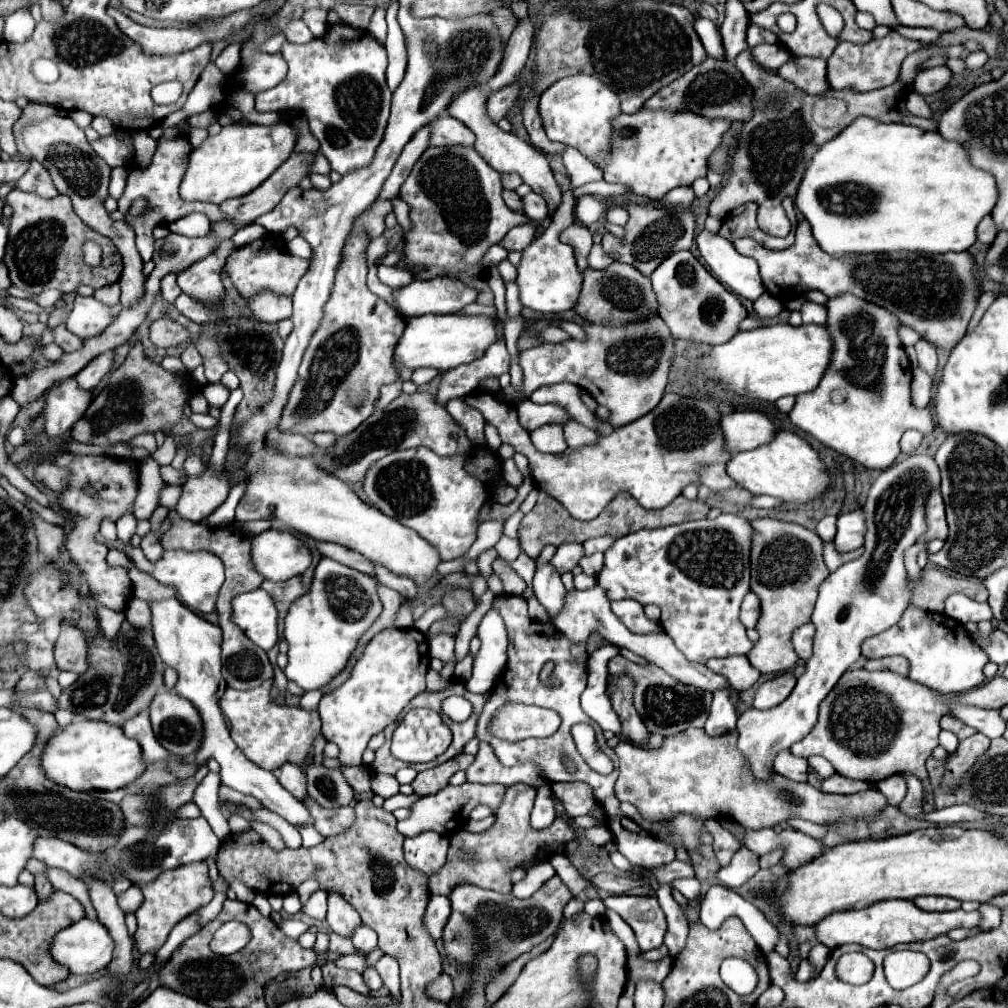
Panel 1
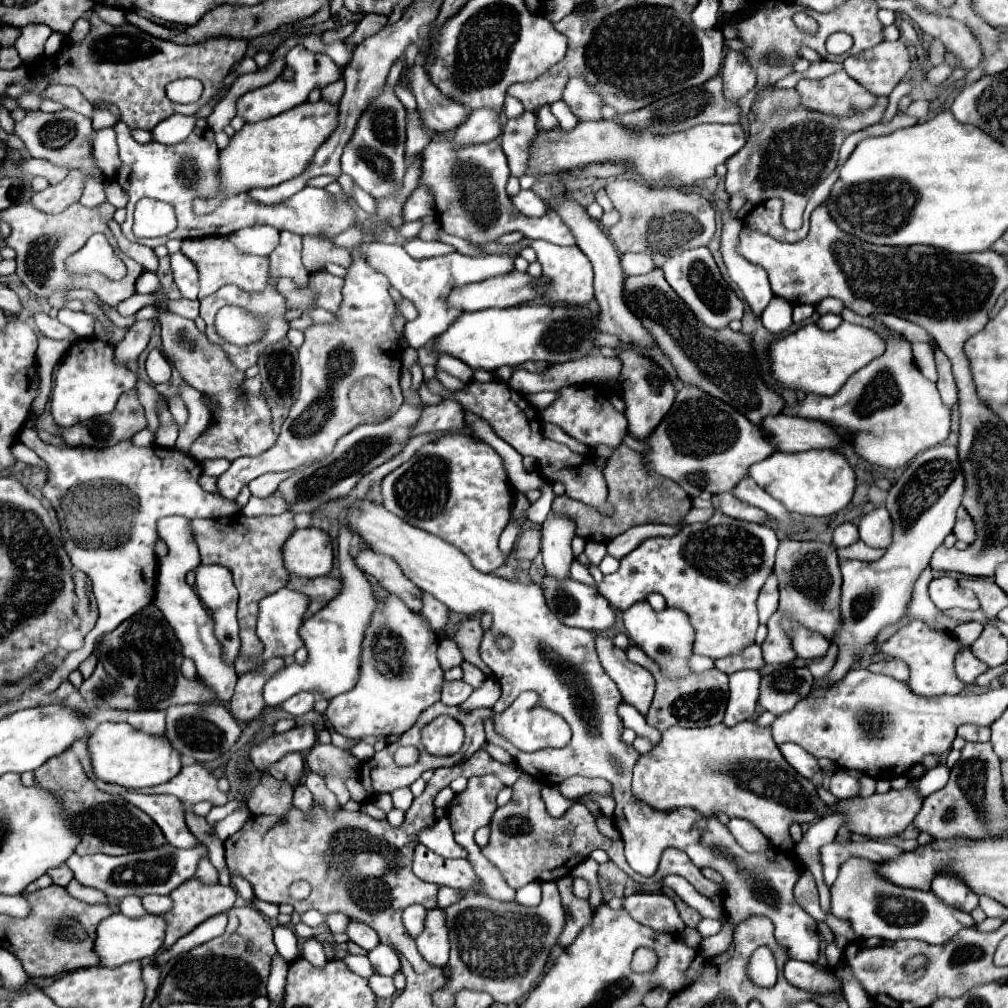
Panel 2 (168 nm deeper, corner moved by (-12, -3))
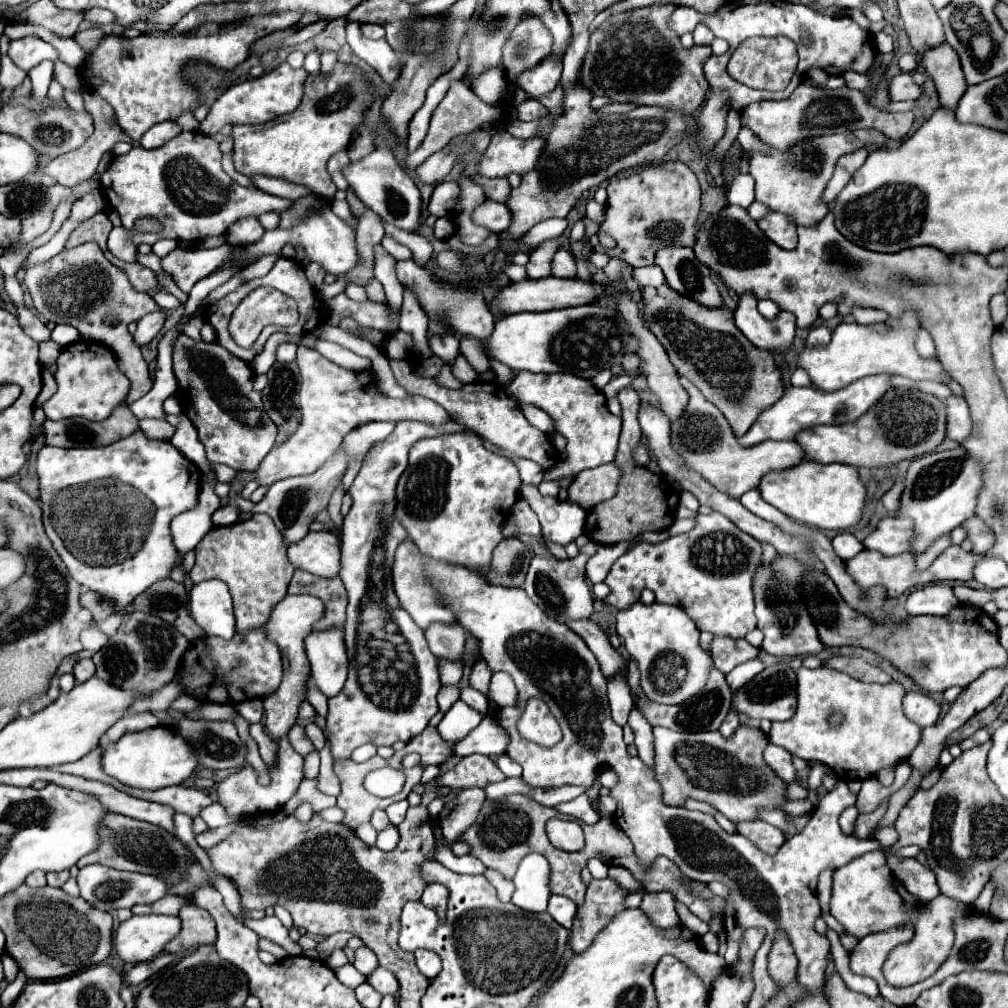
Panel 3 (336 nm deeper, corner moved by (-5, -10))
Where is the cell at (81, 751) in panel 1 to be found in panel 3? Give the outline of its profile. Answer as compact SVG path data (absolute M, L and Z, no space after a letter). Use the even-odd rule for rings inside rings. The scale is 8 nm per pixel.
M158 725L138 733L126 733L116 743L108 743L104 747L102 767L108 775L116 777L124 785L140 789L162 789L184 783L198 767L198 759L194 753L190 753L190 745L186 745L186 741L182 741L182 737L178 737L172 727Z

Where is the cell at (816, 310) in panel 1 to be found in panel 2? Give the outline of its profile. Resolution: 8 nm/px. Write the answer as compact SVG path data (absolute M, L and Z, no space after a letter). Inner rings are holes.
M825 314L825 316L821 316L817 320L817 326L823 328L823 330L835 330L841 322L843 322L841 316L837 316L837 314Z

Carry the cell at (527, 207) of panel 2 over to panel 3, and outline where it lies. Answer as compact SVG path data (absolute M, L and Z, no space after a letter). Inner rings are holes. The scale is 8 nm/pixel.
M484 201L482 205L478 205L478 209L474 209L472 217L476 225L482 225L492 233L500 233L510 225L510 211L504 203L496 201Z

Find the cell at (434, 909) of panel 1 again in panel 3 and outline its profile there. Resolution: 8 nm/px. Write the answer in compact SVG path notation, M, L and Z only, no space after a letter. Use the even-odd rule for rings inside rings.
M418 949L414 955L416 955L416 965L418 965L418 969L422 971L422 975L424 975L424 977L434 979L434 977L440 973L442 961L438 959L438 955L436 955L436 953L426 951L426 949Z

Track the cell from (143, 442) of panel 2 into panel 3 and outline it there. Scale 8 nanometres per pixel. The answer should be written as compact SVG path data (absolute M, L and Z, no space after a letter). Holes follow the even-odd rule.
M142 419L139 428L150 439L170 440L175 433L175 427L165 420Z

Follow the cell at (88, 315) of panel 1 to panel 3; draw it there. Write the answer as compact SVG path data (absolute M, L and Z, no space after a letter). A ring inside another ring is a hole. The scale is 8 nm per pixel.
M56 325L54 331L52 331L52 341L62 345L62 347L78 341L78 337L80 337L80 333L70 325Z

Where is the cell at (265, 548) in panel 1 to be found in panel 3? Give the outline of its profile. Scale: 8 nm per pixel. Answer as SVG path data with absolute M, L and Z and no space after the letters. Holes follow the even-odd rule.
M310 531L302 541L288 547L288 559L296 569L320 577L334 577L340 571L340 541L332 531Z

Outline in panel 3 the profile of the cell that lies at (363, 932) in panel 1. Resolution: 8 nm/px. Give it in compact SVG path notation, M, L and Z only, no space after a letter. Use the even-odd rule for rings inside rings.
M378 967L370 977L368 977L368 983L380 991L382 995L394 995L398 991L398 981L394 977L392 971L386 971L384 967Z

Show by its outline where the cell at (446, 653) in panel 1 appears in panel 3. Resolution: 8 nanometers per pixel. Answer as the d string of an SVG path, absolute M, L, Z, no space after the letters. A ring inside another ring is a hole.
M472 687L462 689L460 699L462 699L464 703L468 703L472 709L476 709L478 713L482 713L482 715L486 715L486 713L488 713L488 699L486 699L486 695L478 693L476 689L472 689Z

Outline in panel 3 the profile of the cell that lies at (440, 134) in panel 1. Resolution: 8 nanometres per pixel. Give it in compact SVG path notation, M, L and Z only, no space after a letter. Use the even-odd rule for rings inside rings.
M346 21L346 39L348 39L348 45L352 47L352 51L360 59L364 59L368 65L372 65L388 85L392 85L398 79L400 69L402 69L400 53L390 49L388 43L366 39L360 31L358 21Z

